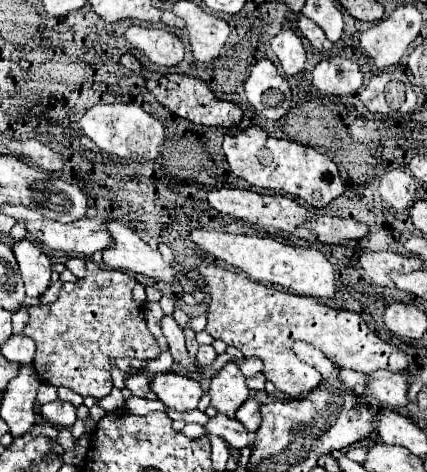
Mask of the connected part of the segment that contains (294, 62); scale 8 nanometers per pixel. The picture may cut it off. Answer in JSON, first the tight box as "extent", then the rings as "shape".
{"extent":[272,30,306,76],"shape":[[[280,30],[272,38],[272,50],[282,64],[282,70],[288,76],[294,76],[294,74],[304,70],[306,50],[304,50],[304,44],[302,44],[300,36],[294,30]]]}

